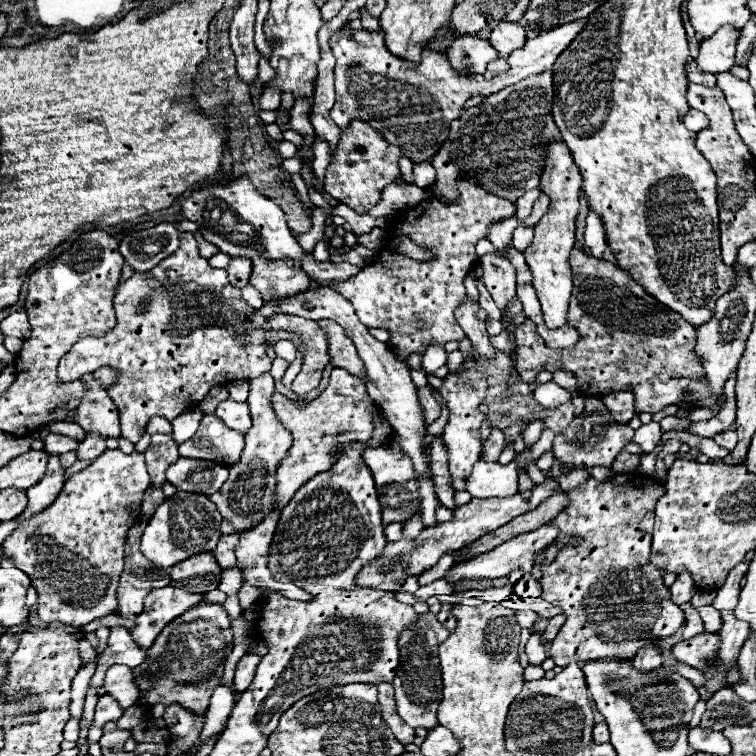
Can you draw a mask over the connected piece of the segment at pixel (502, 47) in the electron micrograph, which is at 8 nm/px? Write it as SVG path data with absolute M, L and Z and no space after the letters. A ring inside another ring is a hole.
M499 22L489 36L489 42L503 58L507 58L513 50L523 48L525 40L525 28L519 22Z

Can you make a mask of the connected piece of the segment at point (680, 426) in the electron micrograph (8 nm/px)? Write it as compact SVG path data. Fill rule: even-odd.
M667 416L661 420L661 430L687 430L691 426L691 420L687 418L675 418L675 416Z

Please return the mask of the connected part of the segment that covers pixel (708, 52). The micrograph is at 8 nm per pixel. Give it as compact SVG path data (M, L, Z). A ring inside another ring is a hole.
M731 26L719 28L715 36L701 42L697 66L703 72L709 74L721 74L729 72L729 68L735 64L735 44L737 44L739 32Z

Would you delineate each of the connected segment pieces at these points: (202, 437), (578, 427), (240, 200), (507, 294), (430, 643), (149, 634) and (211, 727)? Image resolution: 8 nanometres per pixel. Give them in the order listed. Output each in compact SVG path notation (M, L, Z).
M205 414L193 438L179 444L181 456L205 458L221 464L233 464L243 450L243 434L229 430L217 416Z
M585 398L585 410L581 416L577 416L561 434L553 440L553 454L559 458L569 470L573 468L593 468L593 466L611 466L615 456L625 448L625 444L631 442L633 428L629 424L615 424L611 420L611 412L607 412L607 406L601 398Z
M231 180L227 186L215 182L195 190L187 200L183 200L183 216L199 226L205 240L229 256L243 256L249 260L283 258L293 260L297 266L305 260L305 250L291 234L283 210L273 200L259 194L249 180Z
M483 256L481 262L481 282L503 310L505 304L515 296L515 268L503 256Z
M431 612L419 616L419 620L399 636L401 664L397 668L393 686L395 686L397 712L411 728L423 726L431 730L439 726L437 708L441 704L441 668L439 668L439 658L437 658L437 646L447 636L449 636L449 630L443 628L443 624Z
M161 588L149 592L145 600L145 610L137 616L135 628L131 628L133 640L141 648L149 648L155 640L155 636L163 630L165 624L181 616L185 610L193 608L201 602L201 594L191 594L181 588Z
M221 684L213 692L211 704L209 704L209 710L207 710L207 716L205 716L205 726L203 726L203 732L201 732L201 740L199 740L201 744L205 740L217 736L223 730L223 726L225 726L229 714L231 714L231 708L235 704L235 698L237 698L237 694L233 692L233 686Z

